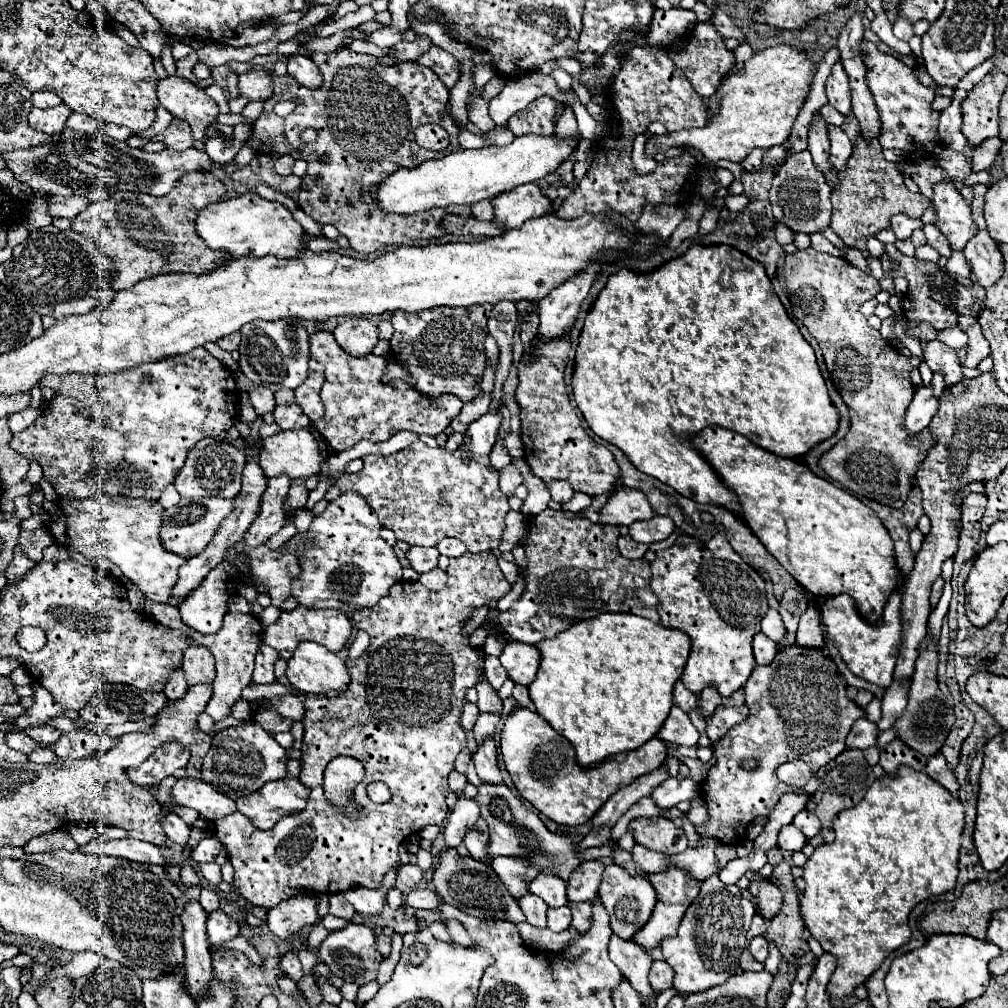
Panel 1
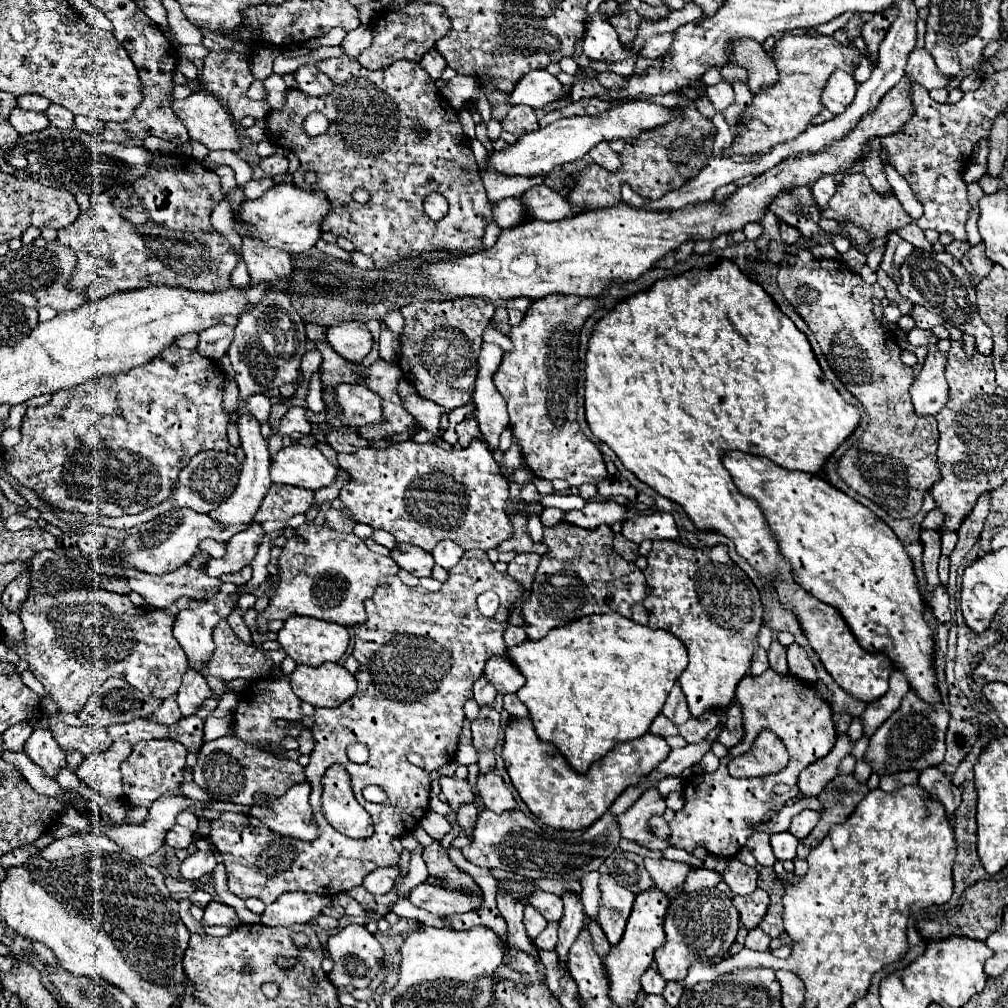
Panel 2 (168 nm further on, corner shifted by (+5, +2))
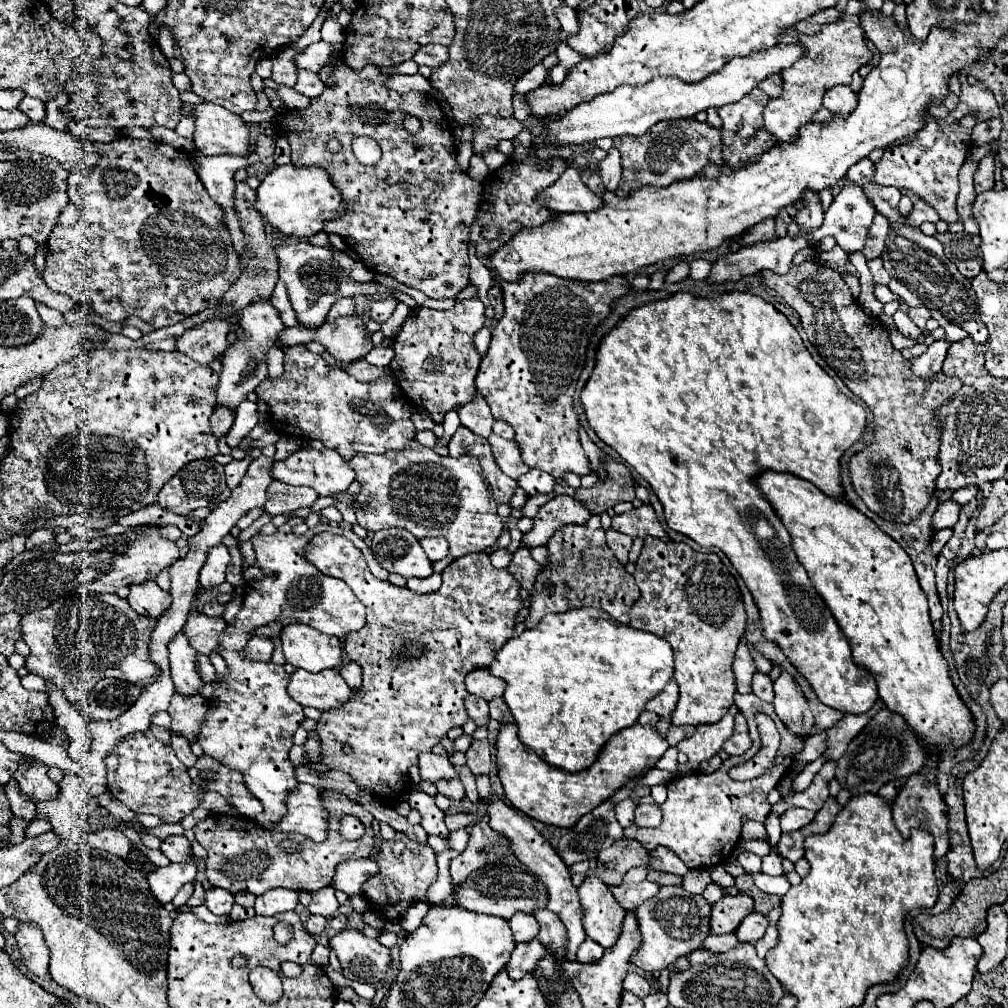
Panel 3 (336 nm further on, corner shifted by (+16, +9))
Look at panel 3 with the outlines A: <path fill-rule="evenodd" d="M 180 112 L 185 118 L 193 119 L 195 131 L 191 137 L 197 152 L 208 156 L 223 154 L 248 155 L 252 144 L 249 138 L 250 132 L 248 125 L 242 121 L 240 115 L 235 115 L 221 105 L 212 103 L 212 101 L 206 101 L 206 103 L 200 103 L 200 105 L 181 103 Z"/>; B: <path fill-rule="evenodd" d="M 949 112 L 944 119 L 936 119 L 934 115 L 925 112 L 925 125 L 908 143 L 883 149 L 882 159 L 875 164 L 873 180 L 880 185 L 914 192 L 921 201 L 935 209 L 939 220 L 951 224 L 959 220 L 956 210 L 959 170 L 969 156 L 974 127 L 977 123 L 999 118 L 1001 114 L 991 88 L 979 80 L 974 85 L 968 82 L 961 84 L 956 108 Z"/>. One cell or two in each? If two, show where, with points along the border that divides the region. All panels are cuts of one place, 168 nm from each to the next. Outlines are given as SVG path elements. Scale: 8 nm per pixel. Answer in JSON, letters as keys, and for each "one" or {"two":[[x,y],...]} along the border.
{"A":"one","B":"one"}

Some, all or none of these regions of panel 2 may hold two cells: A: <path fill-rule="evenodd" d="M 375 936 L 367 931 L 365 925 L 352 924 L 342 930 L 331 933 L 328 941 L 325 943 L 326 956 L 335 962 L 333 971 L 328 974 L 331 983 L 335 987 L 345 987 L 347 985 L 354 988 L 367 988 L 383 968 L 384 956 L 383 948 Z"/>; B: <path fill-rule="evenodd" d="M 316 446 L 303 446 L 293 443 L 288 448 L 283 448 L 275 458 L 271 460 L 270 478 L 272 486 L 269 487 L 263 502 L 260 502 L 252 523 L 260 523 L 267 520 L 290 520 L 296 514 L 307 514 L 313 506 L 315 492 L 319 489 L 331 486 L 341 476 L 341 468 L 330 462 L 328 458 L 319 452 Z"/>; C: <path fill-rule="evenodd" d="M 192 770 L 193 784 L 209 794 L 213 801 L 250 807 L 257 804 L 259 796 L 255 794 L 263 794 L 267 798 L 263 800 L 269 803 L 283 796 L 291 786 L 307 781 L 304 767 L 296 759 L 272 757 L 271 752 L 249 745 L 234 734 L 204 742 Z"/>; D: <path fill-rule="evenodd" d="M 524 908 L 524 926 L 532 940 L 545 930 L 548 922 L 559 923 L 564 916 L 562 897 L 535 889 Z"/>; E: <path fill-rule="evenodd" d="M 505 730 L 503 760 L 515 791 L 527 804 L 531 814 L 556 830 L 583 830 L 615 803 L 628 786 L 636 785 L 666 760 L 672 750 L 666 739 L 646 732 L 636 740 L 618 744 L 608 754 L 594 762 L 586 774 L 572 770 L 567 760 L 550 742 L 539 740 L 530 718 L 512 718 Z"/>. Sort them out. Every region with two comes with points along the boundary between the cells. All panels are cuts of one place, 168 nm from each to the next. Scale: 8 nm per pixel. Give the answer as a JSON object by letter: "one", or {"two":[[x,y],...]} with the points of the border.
{"A":"one","B":{"two":[[272,483],[294,485],[310,489],[314,492]]},"C":"one","D":{"two":[[529,904],[542,915],[547,923]]},"E":"one"}

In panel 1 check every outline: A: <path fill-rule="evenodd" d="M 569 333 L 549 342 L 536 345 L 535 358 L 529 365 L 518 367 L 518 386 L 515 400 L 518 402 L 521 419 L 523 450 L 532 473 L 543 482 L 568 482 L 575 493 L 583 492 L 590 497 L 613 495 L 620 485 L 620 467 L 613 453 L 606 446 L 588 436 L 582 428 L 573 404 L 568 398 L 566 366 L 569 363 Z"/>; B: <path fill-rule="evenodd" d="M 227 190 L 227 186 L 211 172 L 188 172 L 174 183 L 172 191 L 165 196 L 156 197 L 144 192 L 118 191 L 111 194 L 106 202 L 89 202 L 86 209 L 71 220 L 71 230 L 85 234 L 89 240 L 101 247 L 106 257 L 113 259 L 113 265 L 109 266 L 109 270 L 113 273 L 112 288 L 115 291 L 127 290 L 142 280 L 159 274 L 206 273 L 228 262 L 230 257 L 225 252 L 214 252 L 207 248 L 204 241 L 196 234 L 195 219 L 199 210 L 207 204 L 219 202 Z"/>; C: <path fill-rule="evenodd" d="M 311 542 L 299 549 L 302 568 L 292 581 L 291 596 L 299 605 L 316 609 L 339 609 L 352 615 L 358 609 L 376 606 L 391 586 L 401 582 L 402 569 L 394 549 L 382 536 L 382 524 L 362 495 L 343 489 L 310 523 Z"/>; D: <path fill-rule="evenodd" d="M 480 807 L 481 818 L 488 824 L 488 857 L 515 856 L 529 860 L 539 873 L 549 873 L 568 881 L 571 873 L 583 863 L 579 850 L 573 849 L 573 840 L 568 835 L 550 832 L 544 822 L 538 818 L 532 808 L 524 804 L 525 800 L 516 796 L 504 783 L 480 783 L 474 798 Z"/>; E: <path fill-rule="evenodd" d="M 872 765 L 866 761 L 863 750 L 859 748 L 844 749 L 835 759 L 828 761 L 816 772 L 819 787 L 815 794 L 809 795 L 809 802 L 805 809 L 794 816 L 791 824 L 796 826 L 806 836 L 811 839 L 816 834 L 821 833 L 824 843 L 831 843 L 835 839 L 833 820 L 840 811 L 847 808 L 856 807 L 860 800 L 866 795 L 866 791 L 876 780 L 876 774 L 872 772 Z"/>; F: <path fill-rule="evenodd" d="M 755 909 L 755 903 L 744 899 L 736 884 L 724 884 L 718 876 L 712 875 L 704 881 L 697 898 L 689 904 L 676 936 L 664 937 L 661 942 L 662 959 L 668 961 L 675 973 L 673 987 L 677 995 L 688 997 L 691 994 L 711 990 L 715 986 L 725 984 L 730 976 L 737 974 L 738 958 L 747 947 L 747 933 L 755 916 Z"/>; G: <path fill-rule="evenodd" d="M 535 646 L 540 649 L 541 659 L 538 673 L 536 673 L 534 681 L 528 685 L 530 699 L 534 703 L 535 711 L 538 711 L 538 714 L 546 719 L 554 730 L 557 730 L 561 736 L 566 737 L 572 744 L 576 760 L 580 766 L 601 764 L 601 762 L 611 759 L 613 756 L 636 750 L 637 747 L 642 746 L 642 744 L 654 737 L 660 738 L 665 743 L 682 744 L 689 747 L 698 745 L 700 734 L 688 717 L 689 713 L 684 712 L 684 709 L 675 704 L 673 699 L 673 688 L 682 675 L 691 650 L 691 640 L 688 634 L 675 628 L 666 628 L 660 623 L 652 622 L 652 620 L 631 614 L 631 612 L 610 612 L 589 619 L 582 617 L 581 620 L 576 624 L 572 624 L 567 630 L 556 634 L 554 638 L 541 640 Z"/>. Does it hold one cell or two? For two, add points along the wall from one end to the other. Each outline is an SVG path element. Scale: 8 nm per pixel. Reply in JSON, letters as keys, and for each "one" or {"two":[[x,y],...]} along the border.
{"A":"one","B":"one","C":"one","D":"one","E":{"two":[[805,809],[808,809],[819,820],[821,832]]},"F":"one","G":{"two":[[674,703],[659,728],[657,736]]}}

